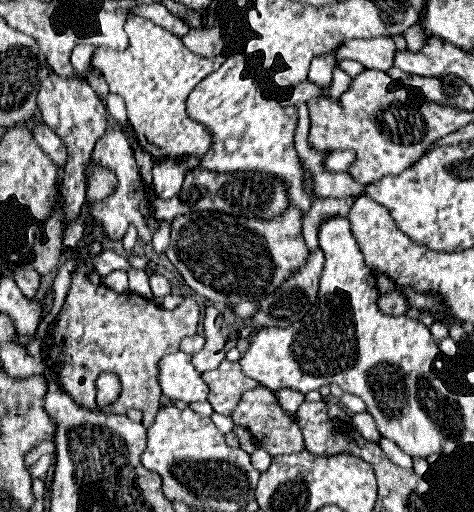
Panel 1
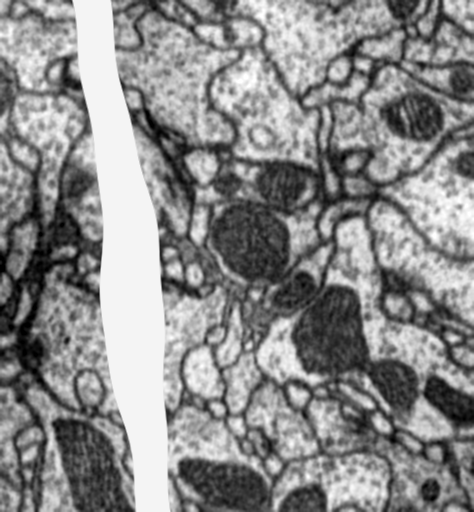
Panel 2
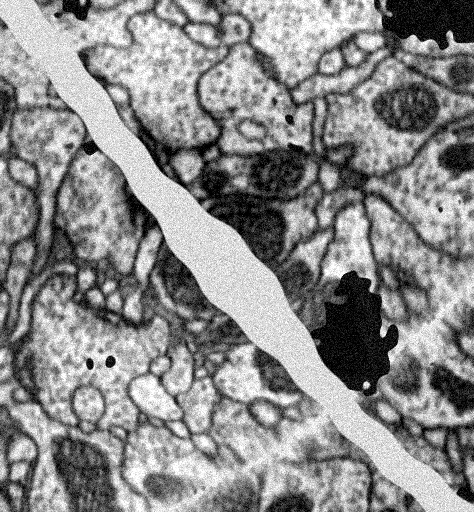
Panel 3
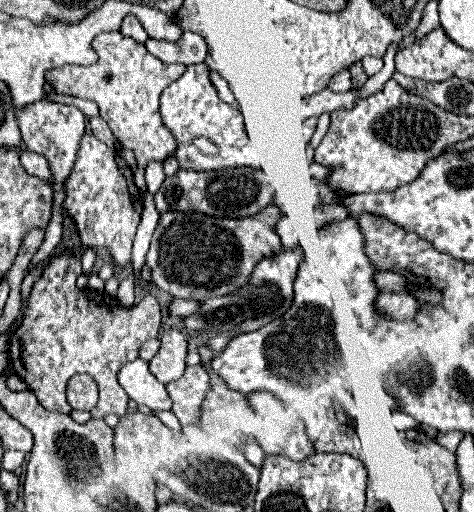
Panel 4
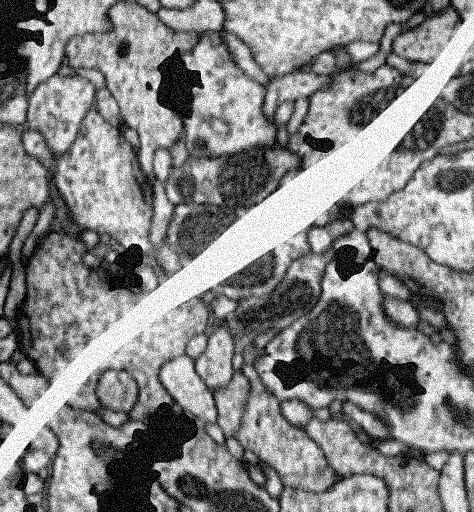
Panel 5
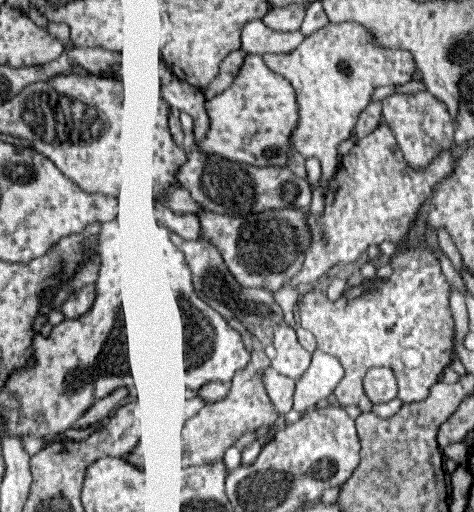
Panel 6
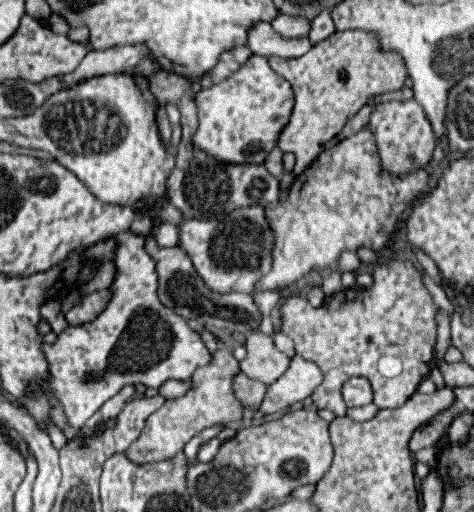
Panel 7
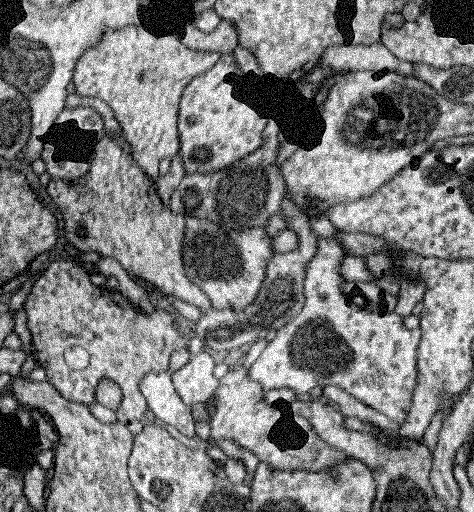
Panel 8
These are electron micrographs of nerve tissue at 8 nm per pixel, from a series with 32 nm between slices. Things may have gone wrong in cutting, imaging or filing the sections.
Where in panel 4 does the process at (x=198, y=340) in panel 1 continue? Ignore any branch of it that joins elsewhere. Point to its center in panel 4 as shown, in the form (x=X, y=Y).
(x=149, y=350)

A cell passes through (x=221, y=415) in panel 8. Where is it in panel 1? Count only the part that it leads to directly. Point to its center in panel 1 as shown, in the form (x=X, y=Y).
(x=273, y=428)

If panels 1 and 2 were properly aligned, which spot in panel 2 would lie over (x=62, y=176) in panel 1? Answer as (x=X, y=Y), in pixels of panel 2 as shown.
(x=34, y=178)

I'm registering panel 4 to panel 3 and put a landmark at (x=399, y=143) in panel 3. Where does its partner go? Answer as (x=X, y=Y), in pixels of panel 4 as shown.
(x=402, y=162)

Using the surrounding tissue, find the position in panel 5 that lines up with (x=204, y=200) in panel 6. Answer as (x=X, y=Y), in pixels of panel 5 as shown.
(x=267, y=189)

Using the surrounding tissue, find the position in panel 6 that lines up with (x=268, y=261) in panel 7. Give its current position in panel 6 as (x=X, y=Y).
(x=297, y=262)

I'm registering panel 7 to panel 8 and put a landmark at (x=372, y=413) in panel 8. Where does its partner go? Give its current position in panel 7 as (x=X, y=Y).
(x=98, y=414)

